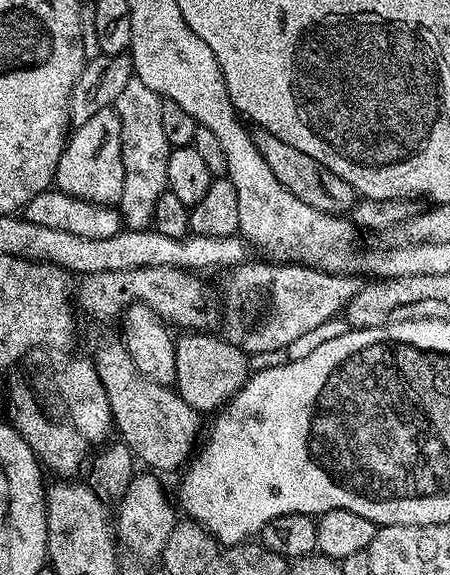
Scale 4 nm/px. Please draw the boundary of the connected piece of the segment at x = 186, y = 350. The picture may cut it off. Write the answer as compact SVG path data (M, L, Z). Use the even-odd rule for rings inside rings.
M190 330L179 335L174 341L176 346L176 378L173 387L200 414L214 414L223 404L229 404L252 373L250 371L250 356L241 348L230 343L221 335L211 334L206 330Z

